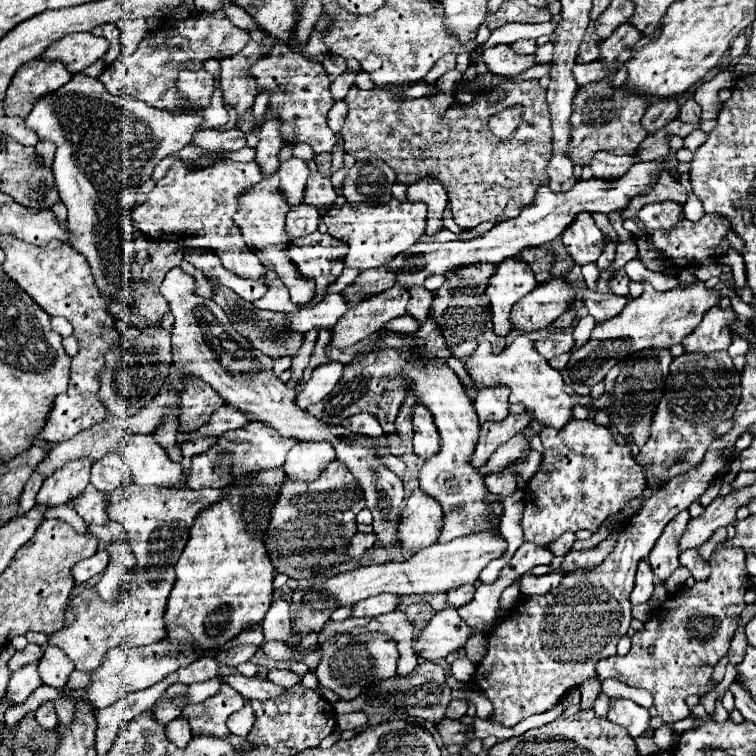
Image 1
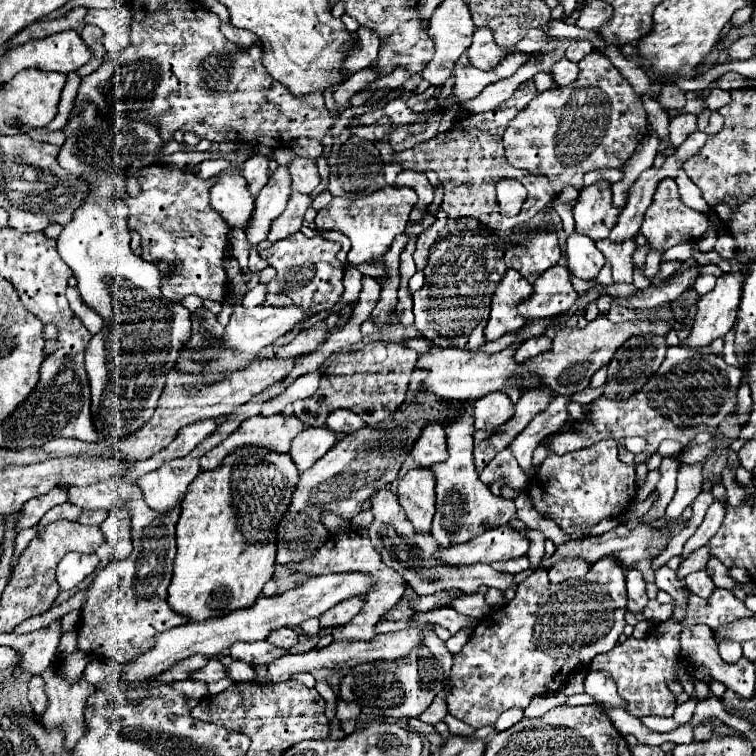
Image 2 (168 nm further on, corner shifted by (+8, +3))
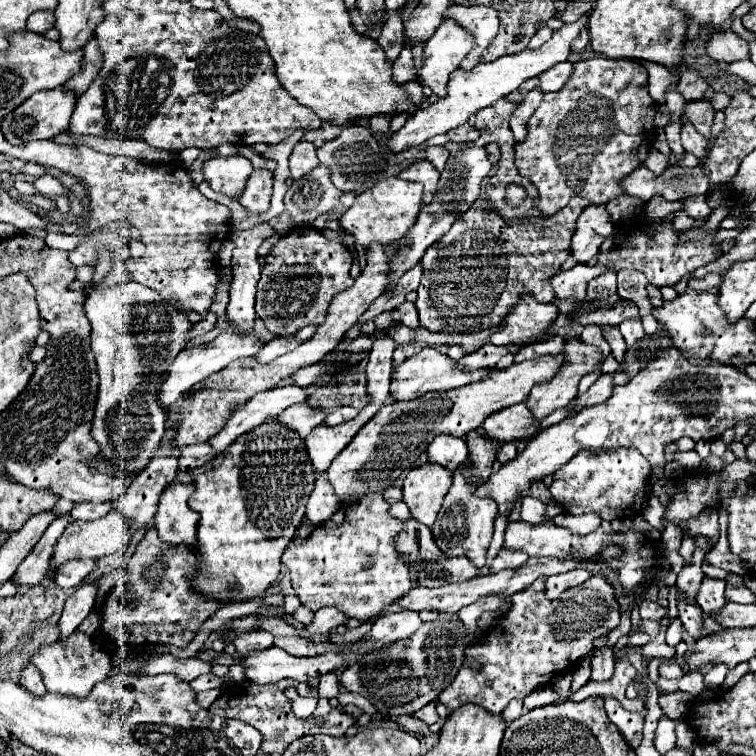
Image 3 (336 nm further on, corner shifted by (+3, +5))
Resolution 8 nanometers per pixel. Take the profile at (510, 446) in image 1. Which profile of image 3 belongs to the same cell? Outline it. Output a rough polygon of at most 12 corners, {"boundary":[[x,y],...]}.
{"boundary":[[612,374],[600,378],[580,394],[578,408],[600,404],[612,396]]}

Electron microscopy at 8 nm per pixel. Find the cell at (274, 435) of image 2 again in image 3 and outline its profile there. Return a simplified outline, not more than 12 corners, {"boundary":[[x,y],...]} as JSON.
{"boundary":[[306,402],[286,408],[282,424],[306,438],[312,428],[324,424],[326,412]]}

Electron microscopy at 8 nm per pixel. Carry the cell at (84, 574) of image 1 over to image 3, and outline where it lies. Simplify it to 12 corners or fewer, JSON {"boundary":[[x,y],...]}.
{"boundary":[[70,560],[56,568],[54,584],[76,588],[94,560]]}

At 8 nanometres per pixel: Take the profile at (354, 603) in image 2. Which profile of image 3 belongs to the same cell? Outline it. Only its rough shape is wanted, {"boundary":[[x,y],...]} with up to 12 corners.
{"boundary":[[320,608],[304,626],[312,636],[324,636],[348,618],[336,608]]}

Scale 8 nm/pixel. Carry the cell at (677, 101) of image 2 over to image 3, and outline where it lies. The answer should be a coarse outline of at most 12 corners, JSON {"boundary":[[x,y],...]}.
{"boundary":[[696,70],[680,74],[678,90],[690,102],[704,96],[708,82]]}

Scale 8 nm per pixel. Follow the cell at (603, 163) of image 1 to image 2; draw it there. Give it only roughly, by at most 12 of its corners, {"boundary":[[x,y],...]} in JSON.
{"boundary":[[611,184],[585,186],[573,208],[575,230],[603,240],[617,224]]}

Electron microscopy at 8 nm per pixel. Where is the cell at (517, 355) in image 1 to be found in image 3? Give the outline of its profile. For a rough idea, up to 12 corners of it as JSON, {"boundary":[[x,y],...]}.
{"boundary":[[422,348],[392,370],[390,398],[432,390],[482,380],[436,348]]}

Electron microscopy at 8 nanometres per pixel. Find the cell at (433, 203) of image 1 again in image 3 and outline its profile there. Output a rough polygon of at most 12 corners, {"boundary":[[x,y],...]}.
{"boundary":[[424,158],[400,172],[400,178],[424,184],[424,202],[436,192],[440,172]]}

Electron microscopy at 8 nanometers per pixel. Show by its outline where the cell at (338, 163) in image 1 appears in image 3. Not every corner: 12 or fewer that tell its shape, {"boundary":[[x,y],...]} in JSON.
{"boundary":[[298,142],[290,154],[290,178],[318,166],[316,148]]}

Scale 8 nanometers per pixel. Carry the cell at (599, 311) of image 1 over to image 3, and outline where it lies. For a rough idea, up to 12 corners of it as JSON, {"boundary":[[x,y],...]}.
{"boundary":[[630,320],[620,332],[628,346],[644,338],[642,322]]}

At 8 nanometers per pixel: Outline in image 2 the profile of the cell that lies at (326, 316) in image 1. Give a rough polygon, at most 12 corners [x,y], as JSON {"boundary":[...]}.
{"boundary":[[235,304],[223,342],[257,354],[307,316],[301,306]]}

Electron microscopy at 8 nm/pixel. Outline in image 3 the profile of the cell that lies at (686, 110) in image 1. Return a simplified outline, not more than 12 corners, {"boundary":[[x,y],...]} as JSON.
{"boundary":[[684,122],[682,146],[702,162],[710,140]]}

